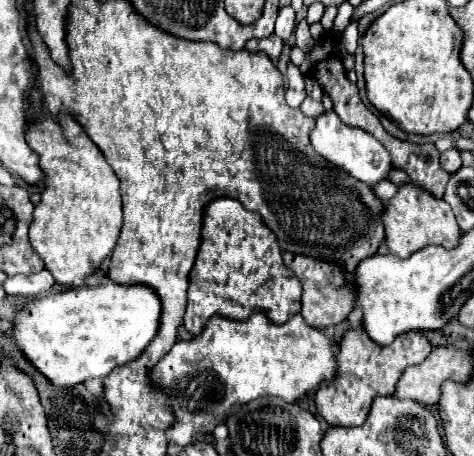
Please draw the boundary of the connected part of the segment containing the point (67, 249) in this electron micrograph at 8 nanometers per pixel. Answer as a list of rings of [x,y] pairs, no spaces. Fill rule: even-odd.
[[[42,109],[42,117],[28,127],[28,143],[40,155],[40,167],[46,173],[42,203],[34,209],[30,225],[30,243],[56,283],[72,287],[92,277],[118,241],[122,229],[118,179],[102,151],[68,115],[56,121]]]

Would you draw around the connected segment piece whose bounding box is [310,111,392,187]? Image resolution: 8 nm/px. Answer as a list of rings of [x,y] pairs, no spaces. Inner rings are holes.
[[[334,111],[322,113],[316,117],[316,127],[310,133],[310,143],[312,143],[314,151],[318,155],[322,155],[326,161],[342,167],[344,171],[348,171],[356,179],[368,183],[370,187],[376,185],[380,179],[384,179],[386,171],[392,167],[390,153],[382,147],[382,143],[378,139],[368,135],[368,131],[364,131],[360,127],[352,127],[352,125],[342,123],[342,119]]]

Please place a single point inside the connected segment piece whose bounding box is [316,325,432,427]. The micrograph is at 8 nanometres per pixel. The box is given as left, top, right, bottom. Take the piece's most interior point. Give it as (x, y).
(363, 370)

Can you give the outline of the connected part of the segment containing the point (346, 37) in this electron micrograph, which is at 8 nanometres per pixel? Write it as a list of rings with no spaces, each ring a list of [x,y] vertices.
[[[351,21],[343,31],[343,35],[341,37],[341,42],[344,45],[347,53],[354,55],[355,51],[358,47],[358,40],[360,38],[360,34],[358,31],[358,22]]]

